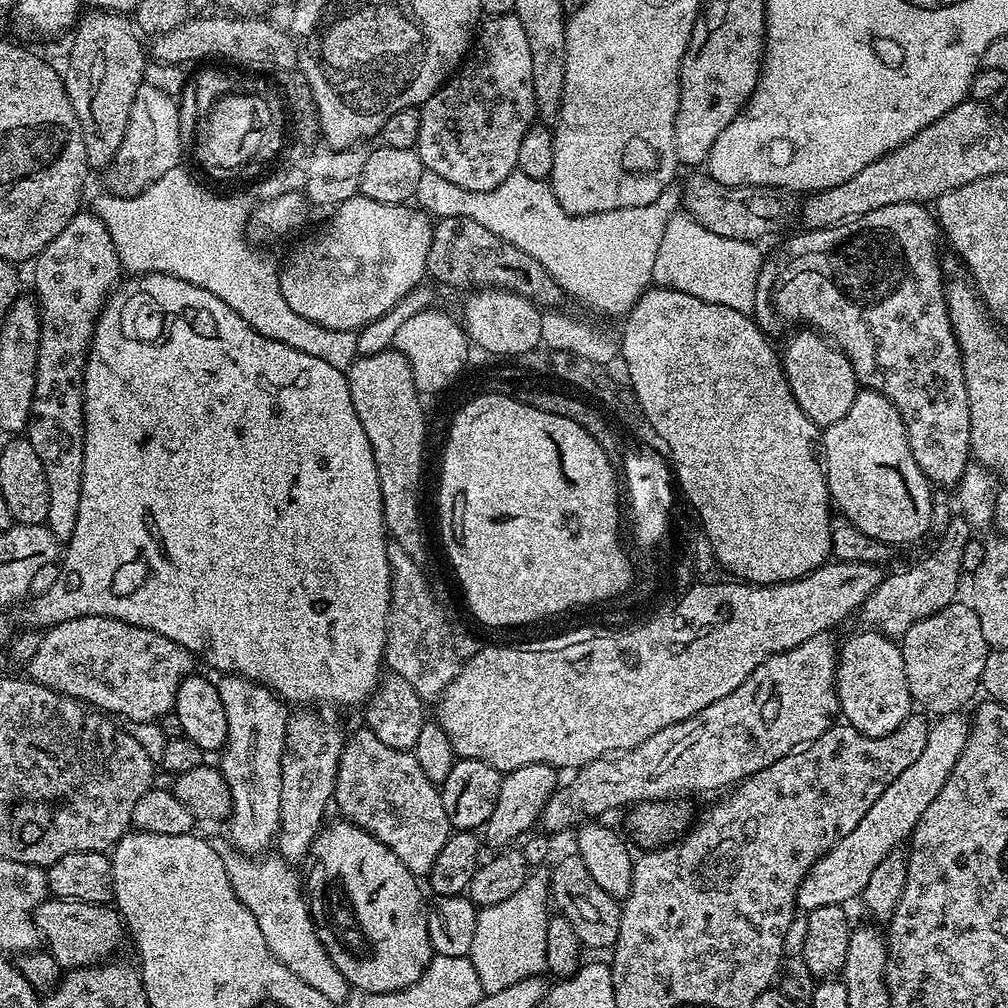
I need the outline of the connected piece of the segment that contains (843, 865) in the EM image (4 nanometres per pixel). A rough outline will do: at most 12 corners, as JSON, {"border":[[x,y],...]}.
{"border":[[959,711],[818,858],[796,907],[848,906],[911,837],[968,741]]}

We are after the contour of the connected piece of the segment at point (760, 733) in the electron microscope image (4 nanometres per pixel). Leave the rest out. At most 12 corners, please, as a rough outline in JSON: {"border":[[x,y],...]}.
{"border":[[828,634],[575,769],[539,827],[719,793],[841,715]]}

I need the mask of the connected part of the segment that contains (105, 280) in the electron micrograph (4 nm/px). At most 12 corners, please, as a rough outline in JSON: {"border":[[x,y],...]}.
{"border":[[81,210],[35,257],[42,338],[26,439],[59,542],[78,522],[84,367],[121,283]]}

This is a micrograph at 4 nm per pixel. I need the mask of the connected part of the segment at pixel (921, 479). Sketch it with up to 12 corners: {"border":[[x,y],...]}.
{"border":[[857,391],[822,432],[828,495],[889,546],[929,531],[902,414]]}

